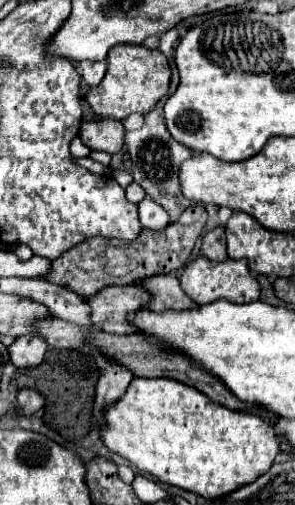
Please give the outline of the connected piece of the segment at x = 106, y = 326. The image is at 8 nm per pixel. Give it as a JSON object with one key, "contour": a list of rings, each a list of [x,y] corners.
{"contour":[[[109,285],[95,293],[95,297],[85,299],[85,303],[91,307],[91,323],[97,329],[115,335],[129,335],[137,333],[137,329],[129,325],[127,315],[145,309],[149,299],[151,295],[143,293],[139,285]]]}

